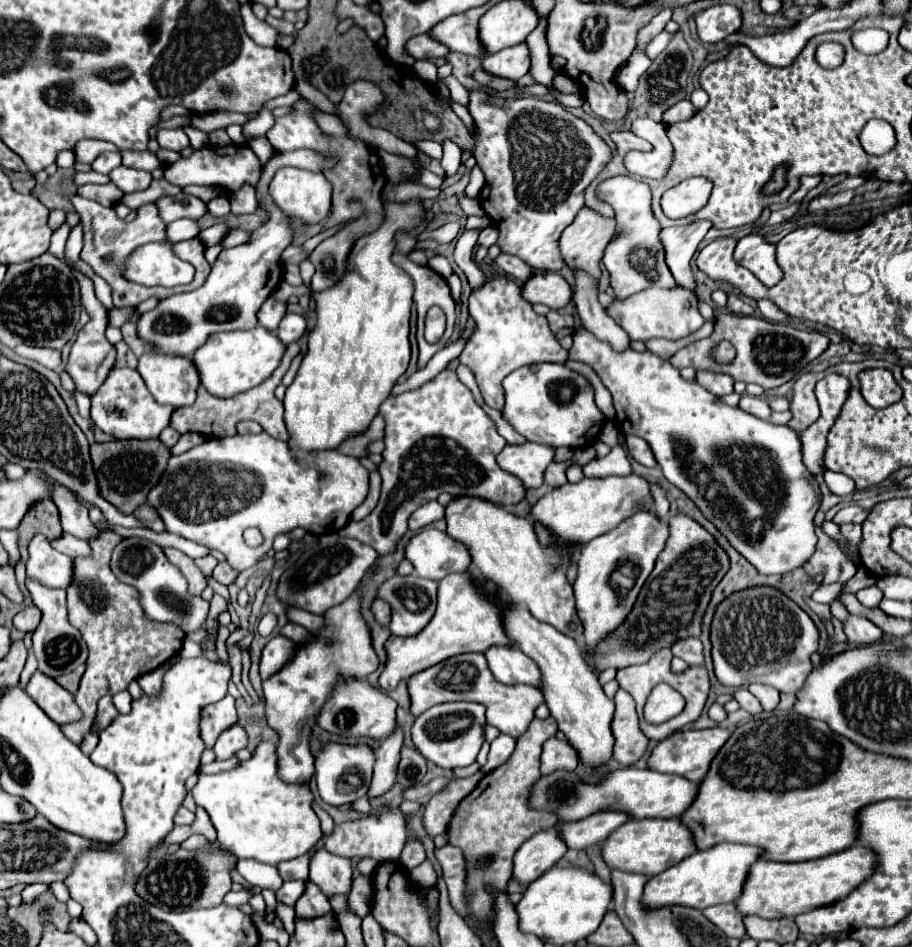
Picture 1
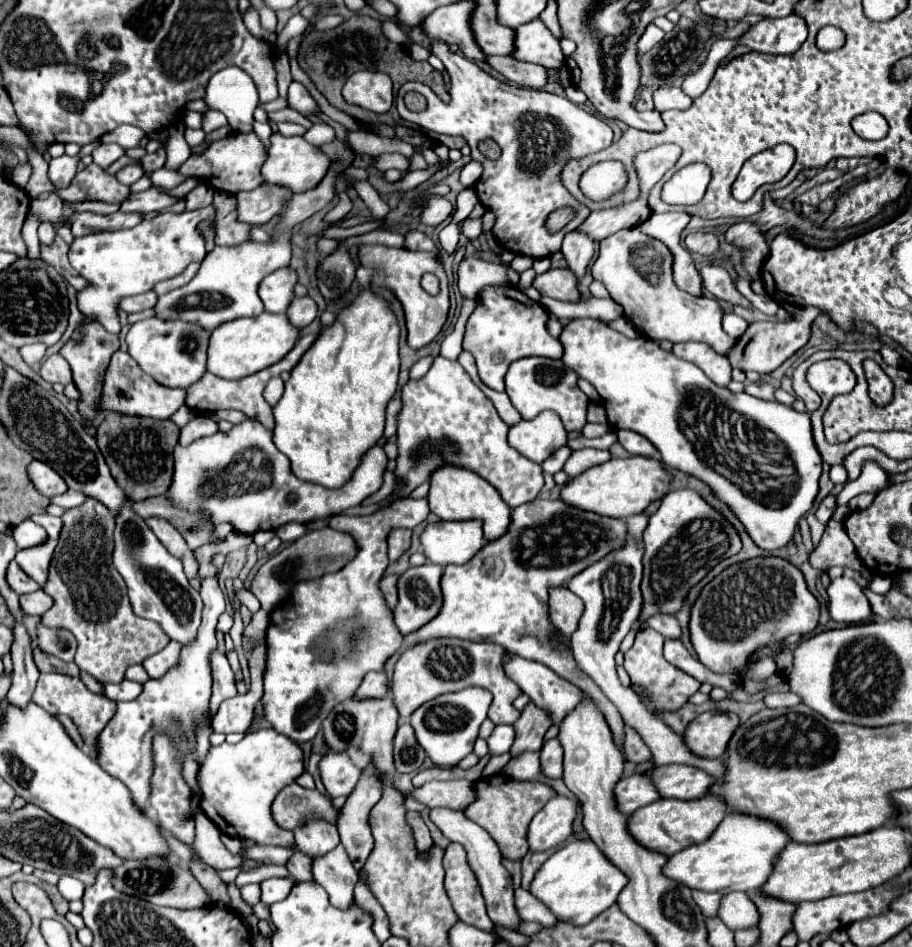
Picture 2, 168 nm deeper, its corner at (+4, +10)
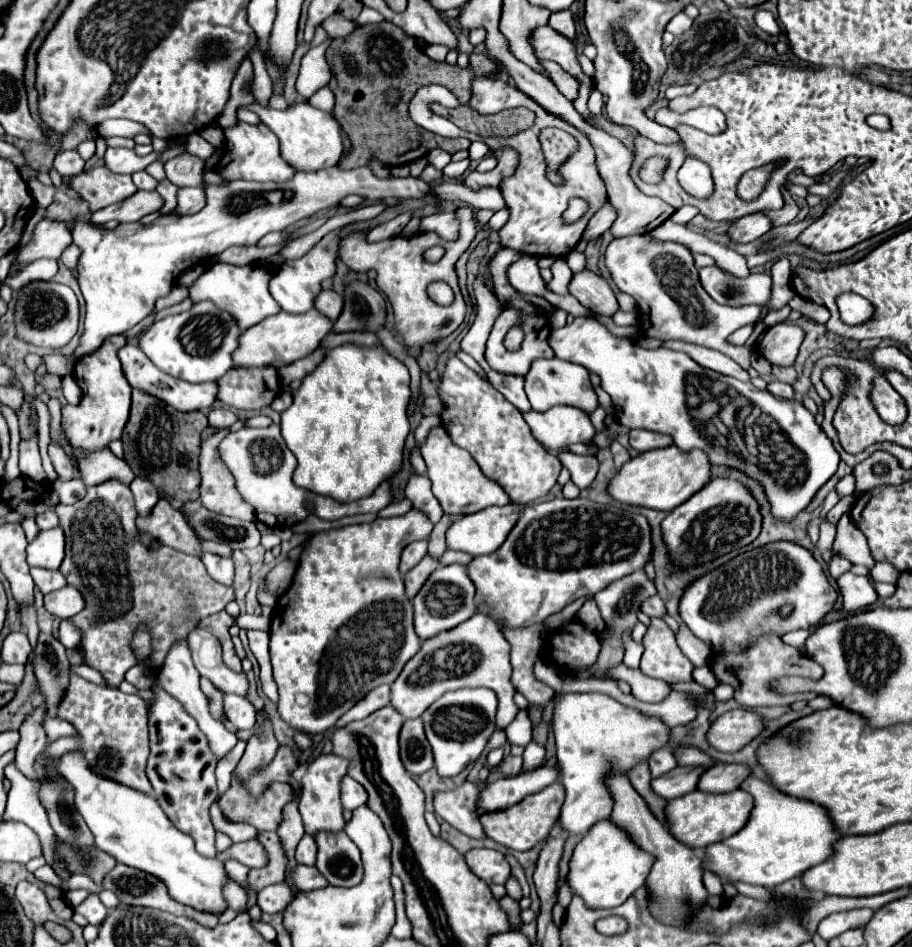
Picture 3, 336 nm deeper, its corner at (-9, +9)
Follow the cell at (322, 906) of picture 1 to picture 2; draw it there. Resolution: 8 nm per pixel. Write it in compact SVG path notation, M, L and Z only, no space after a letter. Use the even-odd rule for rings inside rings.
M299 849L293 851L293 855L291 855L291 859L287 861L285 867L289 869L291 877L293 877L297 883L313 879L313 877L311 877L311 857L309 857L309 855L303 855L303 851L299 851Z

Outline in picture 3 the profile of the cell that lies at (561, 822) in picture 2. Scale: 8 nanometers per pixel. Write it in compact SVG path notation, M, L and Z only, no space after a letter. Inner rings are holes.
M560 694L554 698L552 730L556 736L558 764L560 764L560 782L566 788L566 800L562 804L558 822L560 828L570 834L586 834L596 822L604 820L612 812L612 798L606 786L602 784L604 776L620 768L628 772L638 760L668 742L670 728L660 718L648 718L636 708L622 706L608 694Z

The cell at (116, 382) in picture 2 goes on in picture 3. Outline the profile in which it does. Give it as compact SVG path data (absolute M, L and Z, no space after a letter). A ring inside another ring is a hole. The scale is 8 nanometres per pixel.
M124 346L118 354L122 358L122 368L126 374L126 380L132 388L140 388L144 394L154 396L162 402L166 402L168 406L172 406L178 412L192 412L192 410L206 410L216 402L216 382L202 382L202 384L190 384L184 380L176 380L164 372L160 372L150 360L148 356L144 356L144 352L140 352L138 346Z

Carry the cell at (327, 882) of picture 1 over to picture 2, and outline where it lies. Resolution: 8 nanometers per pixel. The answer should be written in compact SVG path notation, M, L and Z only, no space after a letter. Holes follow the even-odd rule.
M307 819L307 823L293 829L297 849L309 857L325 855L339 845L337 827L325 819Z

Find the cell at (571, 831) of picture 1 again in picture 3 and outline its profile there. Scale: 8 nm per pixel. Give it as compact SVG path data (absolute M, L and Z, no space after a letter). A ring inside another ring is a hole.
M676 766L672 772L652 778L650 786L652 792L664 800L680 798L692 790L696 790L696 776L700 776L704 768L692 768L692 766Z

